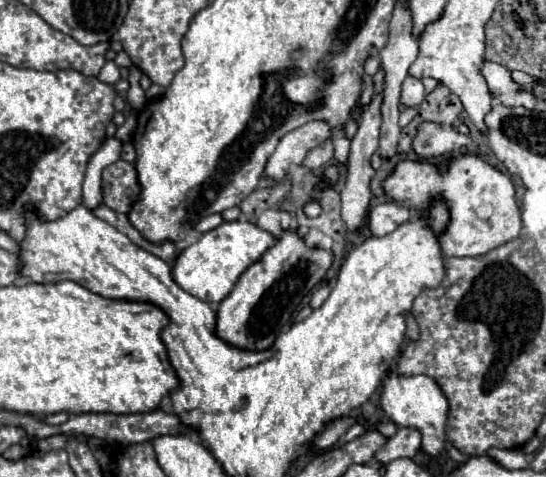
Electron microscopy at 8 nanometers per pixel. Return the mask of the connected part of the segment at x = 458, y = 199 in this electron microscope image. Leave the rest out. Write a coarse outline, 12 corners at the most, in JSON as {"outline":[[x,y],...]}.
{"outline":[[474,155],[442,175],[400,161],[384,181],[396,203],[450,207],[446,257],[478,257],[522,229],[508,175]]}

